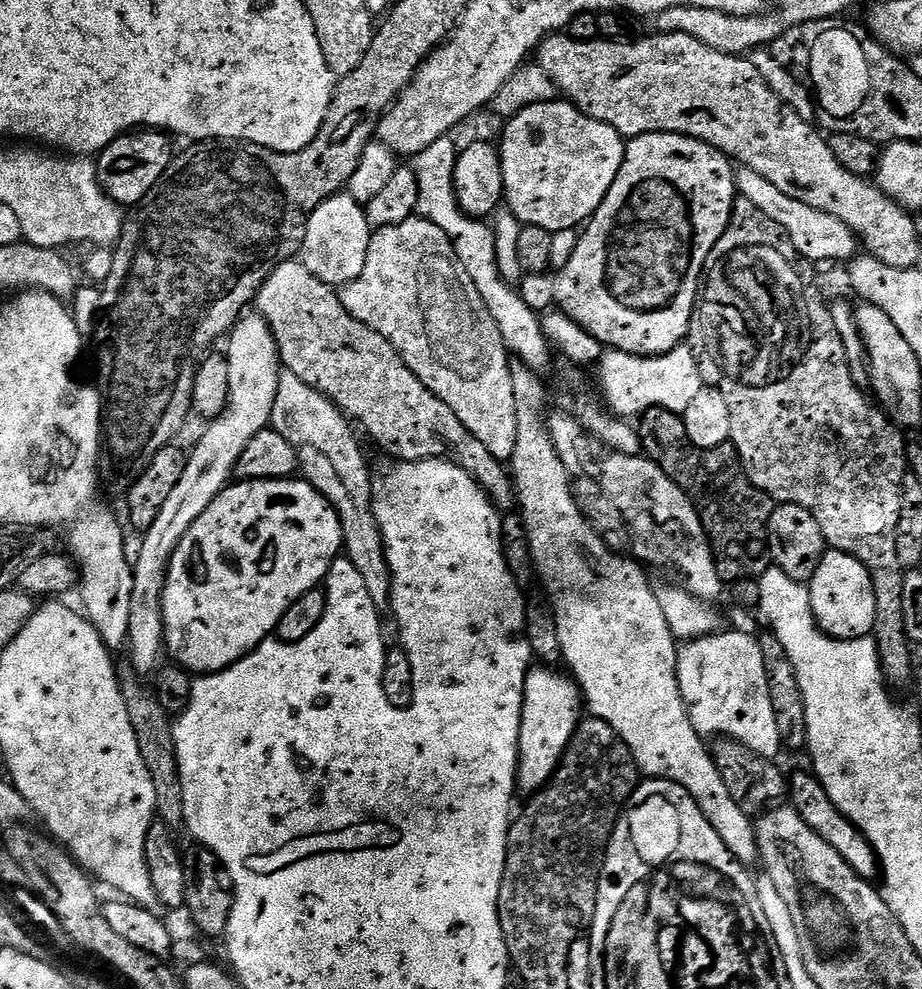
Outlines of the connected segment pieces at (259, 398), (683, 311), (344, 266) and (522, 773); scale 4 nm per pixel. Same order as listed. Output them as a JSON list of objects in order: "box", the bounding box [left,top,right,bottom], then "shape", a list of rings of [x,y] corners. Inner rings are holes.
[{"box":[181,314,282,506],"shape":[[[259,314],[241,315],[240,319],[232,325],[228,340],[228,373],[230,374],[230,390],[228,402],[221,416],[216,417],[207,425],[208,428],[200,436],[192,456],[187,457],[184,465],[184,473],[181,482],[196,482],[198,476],[206,470],[208,476],[208,500],[202,498],[202,504],[210,506],[218,493],[224,491],[233,477],[239,456],[245,450],[247,444],[260,431],[269,427],[276,391],[282,365],[280,353],[276,350],[276,339],[268,328],[268,323]]]},{"box":[518,132,736,356],"shape":[[[645,132],[642,136],[633,136],[625,143],[624,161],[618,170],[618,178],[614,178],[606,198],[602,198],[598,210],[583,225],[582,231],[577,235],[576,245],[569,256],[569,260],[564,266],[555,269],[551,274],[542,276],[525,275],[519,281],[519,284],[521,284],[518,284],[520,296],[534,310],[541,310],[540,308],[548,310],[553,307],[551,304],[557,304],[555,307],[561,313],[568,316],[580,328],[584,328],[598,343],[617,352],[628,352],[631,356],[659,356],[661,352],[669,352],[672,348],[679,348],[685,343],[693,325],[692,313],[696,311],[696,301],[700,290],[704,263],[710,254],[710,250],[720,237],[718,231],[721,227],[720,215],[723,212],[729,211],[728,213],[731,213],[733,211],[734,200],[732,204],[732,196],[735,197],[736,195],[733,161],[729,160],[723,152],[711,148],[706,142],[695,140],[693,136],[680,136],[677,132]]]},{"box":[298,194,373,286],"shape":[[[333,194],[308,217],[308,225],[304,227],[304,243],[300,245],[298,253],[299,263],[323,284],[343,286],[354,282],[358,274],[362,274],[362,266],[366,266],[373,231],[364,217],[361,204],[354,202],[350,195]]]},{"box":[518,666,582,794],"shape":[[[548,666],[536,667],[524,678],[524,705],[520,710],[518,788],[527,794],[539,792],[551,780],[582,719],[582,693],[571,675]]]}]

